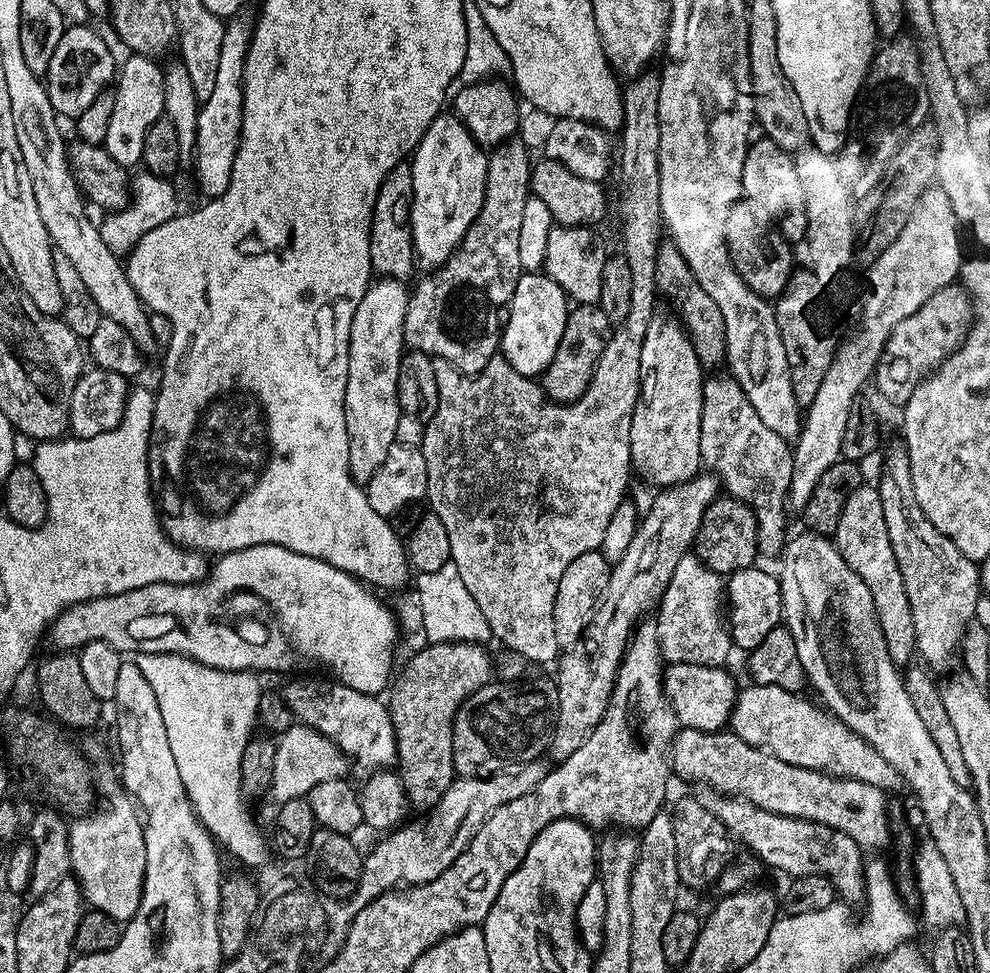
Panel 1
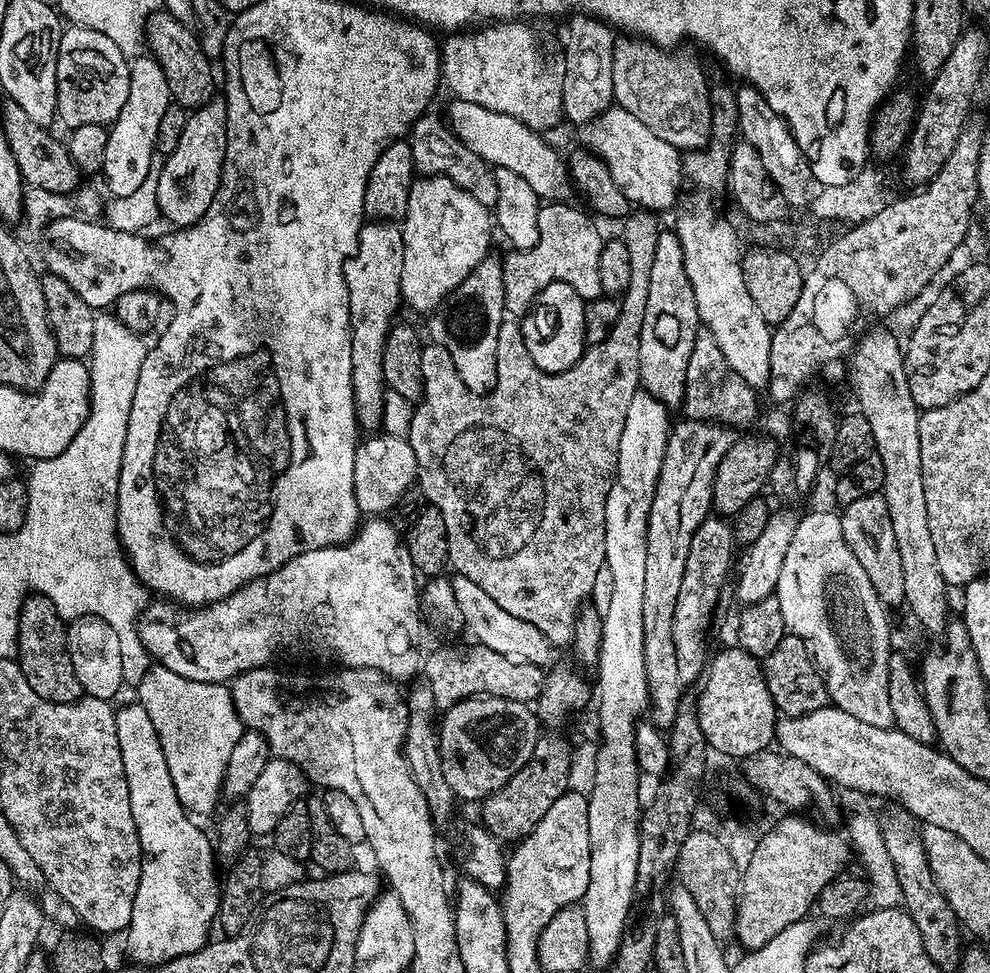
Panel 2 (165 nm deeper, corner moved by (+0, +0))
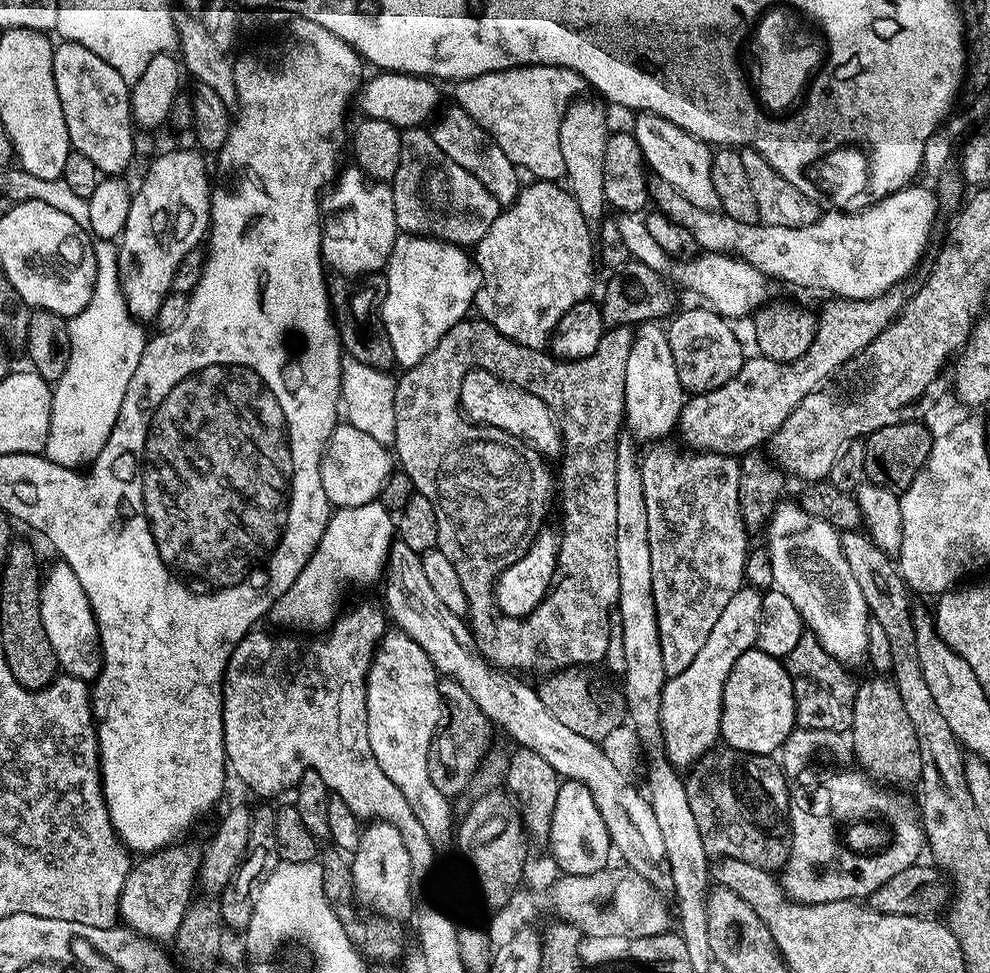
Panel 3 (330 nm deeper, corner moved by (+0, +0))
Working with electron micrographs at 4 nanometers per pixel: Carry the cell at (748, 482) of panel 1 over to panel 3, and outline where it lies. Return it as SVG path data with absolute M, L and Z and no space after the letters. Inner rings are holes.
M708 306L677 311L671 317L666 331L670 342L670 354L674 354L674 366L678 370L678 382L685 393L699 394L730 382L742 370L746 359L744 348L736 337L731 323Z

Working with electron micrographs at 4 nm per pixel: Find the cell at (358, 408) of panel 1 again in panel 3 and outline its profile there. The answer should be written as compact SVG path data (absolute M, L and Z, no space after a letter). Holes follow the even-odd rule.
M349 166L343 172L344 169L323 193L318 204L321 213L336 212L333 216L323 217L320 255L331 271L333 268L344 276L383 273L388 267L388 259L392 257L398 235L394 194L387 183L367 179L355 166Z

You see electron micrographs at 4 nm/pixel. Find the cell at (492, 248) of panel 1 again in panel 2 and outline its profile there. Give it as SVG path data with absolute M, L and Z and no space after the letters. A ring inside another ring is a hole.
M490 254L469 274L461 284L451 292L427 317L431 343L442 346L450 354L462 382L474 394L486 396L496 389L498 378L498 330L504 325L506 309L504 307L504 262L496 254Z

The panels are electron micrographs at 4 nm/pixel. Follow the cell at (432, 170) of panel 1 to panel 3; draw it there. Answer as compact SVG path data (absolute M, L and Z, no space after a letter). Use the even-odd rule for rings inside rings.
M415 234L397 235L392 257L388 259L388 289L380 306L380 320L384 323L384 331L388 333L388 341L394 350L394 361L397 365L401 364L401 369L416 367L418 362L422 362L422 358L426 358L426 354L430 354L430 350L434 350L434 346L438 346L446 330L450 330L459 320L469 315L482 277L473 257L464 252L467 251L463 247L443 240Z

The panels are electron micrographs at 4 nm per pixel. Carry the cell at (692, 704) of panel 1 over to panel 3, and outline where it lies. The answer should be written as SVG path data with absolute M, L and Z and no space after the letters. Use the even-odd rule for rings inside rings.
M759 646L751 648L736 663L736 669L734 669L732 676L728 680L728 688L724 691L723 743L729 748L736 748L739 752L749 752L759 756L772 756L783 749L788 736L796 727L794 686L785 661L766 654Z

